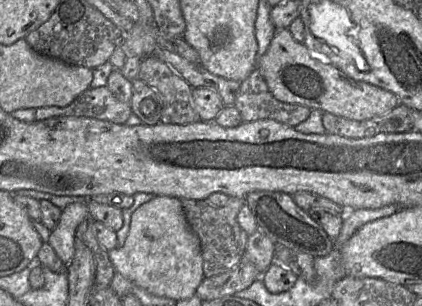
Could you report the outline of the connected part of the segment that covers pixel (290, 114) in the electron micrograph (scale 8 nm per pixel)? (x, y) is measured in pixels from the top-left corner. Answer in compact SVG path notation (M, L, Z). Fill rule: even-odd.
M256 68L241 82L233 106L239 110L243 122L273 119L290 127L305 121L311 110L304 105L276 99L268 89L262 71Z

